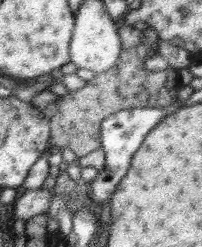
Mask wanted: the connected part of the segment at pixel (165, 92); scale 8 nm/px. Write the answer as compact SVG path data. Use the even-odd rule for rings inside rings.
M122 26L121 29L121 55L116 64L105 72L97 73L91 81L86 83L79 91L69 92L67 95L56 95L50 90L44 90L34 95L31 104L36 106L50 122L52 129L52 144L55 149L70 149L77 157L82 157L98 149L101 137L101 124L105 119L119 111L132 108L160 108L169 107L172 101L176 102L178 93L178 73L176 68L169 67L162 71L148 71L144 67L144 61L148 59L148 53L158 53L158 35L156 30L147 28L140 30L134 26Z

